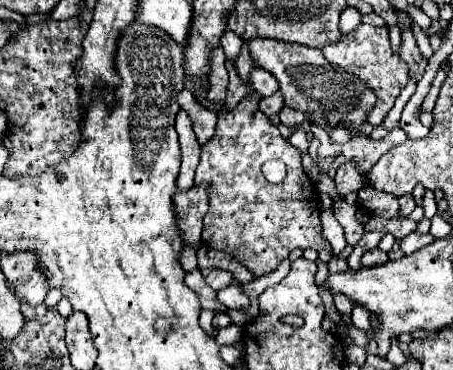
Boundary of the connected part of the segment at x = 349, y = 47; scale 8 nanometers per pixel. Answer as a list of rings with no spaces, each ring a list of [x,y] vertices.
[[[360,23],[356,29],[352,29],[348,35],[344,35],[340,41],[326,45],[322,49],[324,57],[330,65],[342,67],[344,71],[356,75],[362,83],[368,85],[368,89],[376,95],[376,105],[368,111],[368,123],[378,125],[386,117],[386,113],[392,109],[396,97],[408,83],[408,65],[400,55],[394,55],[388,39],[388,27],[374,27]]]

